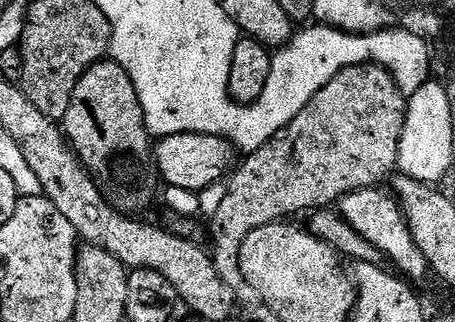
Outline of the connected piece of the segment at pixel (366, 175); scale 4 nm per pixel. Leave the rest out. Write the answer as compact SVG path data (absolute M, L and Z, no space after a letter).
M353 65L320 87L320 91L312 95L308 107L304 107L304 111L300 111L300 115L296 115L288 127L276 131L276 135L272 135L264 147L249 154L245 158L246 162L229 174L225 182L226 194L219 199L214 218L210 221L210 237L214 240L212 256L216 271L227 287L234 290L239 302L252 301L254 304L258 301L258 293L244 279L244 271L240 267L244 239L248 239L254 229L293 218L290 217L293 213L309 214L333 206L352 191L381 186L382 180L386 176L389 178L398 169L398 152L402 128L406 122L407 104L408 98L400 91L394 76L384 67Z

